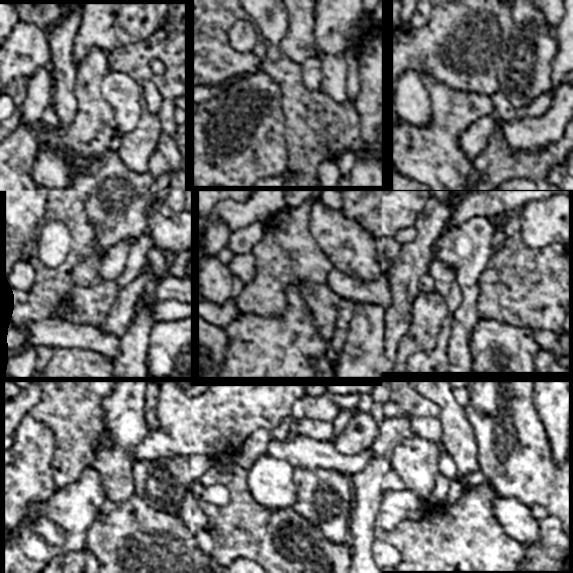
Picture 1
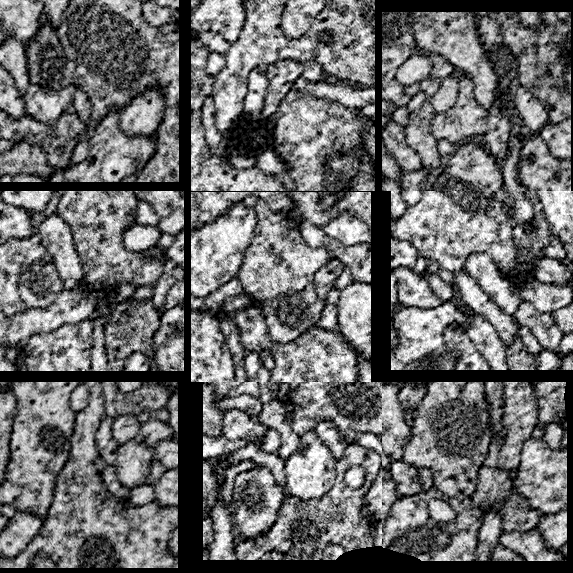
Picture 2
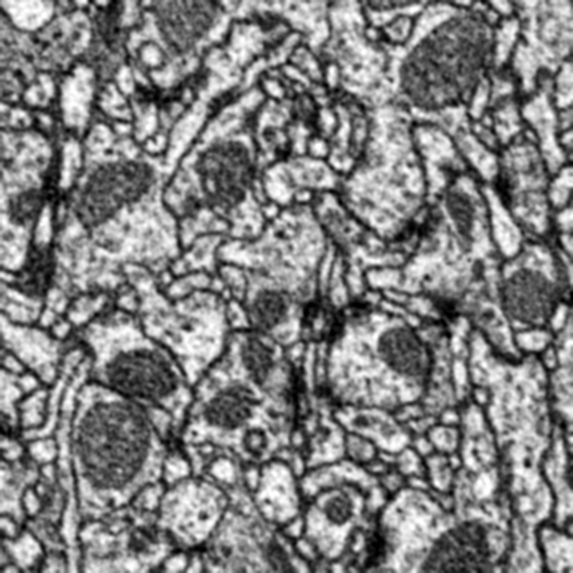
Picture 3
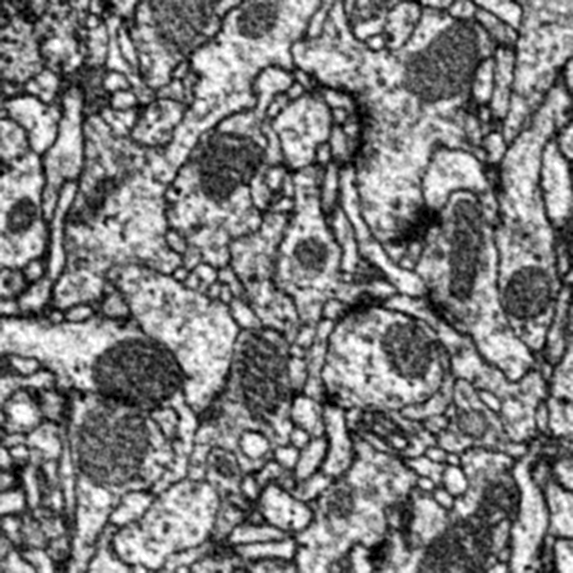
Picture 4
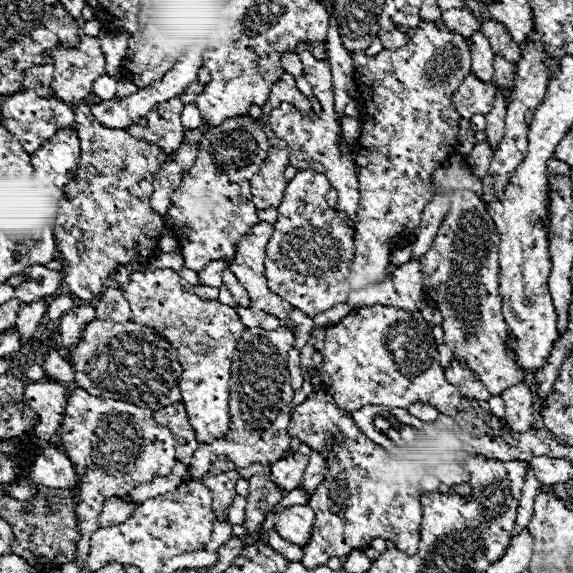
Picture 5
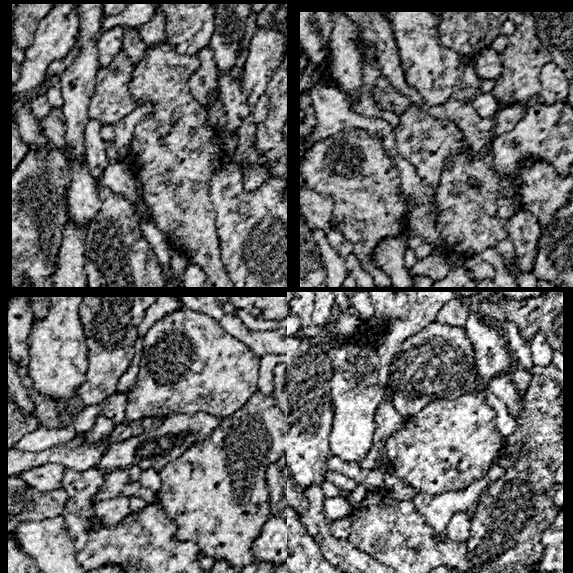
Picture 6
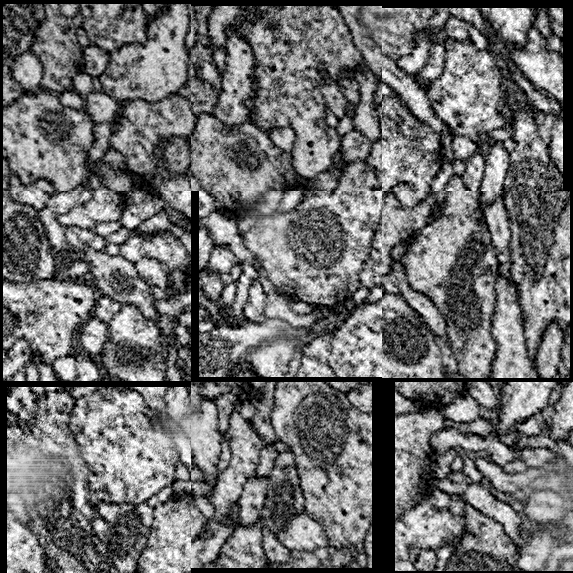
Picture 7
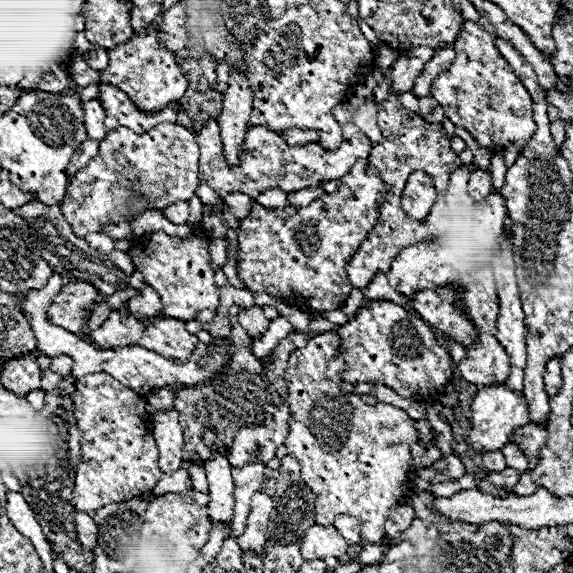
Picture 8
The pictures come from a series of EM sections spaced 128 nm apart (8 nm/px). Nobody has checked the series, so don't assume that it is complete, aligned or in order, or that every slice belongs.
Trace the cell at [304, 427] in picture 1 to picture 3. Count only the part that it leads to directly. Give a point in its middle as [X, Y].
[385, 432]

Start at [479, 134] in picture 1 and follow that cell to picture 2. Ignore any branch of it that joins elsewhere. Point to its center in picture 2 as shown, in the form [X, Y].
[82, 108]

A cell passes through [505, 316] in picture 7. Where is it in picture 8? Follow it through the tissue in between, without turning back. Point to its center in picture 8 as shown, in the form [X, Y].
[495, 412]

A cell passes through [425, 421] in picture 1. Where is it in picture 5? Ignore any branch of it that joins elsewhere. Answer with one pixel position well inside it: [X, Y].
[482, 434]

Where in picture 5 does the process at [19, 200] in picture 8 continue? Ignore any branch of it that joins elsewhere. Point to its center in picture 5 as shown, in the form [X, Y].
[54, 166]

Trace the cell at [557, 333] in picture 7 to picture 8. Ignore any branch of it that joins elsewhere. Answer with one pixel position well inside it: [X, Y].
[553, 375]

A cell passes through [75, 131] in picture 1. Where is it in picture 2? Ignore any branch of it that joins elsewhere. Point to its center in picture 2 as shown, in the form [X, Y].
[466, 120]

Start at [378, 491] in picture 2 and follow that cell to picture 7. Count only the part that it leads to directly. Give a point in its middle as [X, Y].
[183, 533]

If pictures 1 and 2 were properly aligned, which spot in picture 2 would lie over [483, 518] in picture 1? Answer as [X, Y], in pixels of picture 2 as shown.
[71, 515]

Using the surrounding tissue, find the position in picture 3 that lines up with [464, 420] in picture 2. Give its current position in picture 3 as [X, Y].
[101, 432]

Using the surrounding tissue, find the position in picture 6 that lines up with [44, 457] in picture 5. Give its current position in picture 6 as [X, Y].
[518, 462]

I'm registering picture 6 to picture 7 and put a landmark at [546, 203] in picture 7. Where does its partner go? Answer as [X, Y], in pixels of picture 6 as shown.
[33, 211]

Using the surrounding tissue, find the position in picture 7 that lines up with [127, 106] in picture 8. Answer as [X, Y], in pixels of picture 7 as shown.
[129, 109]

